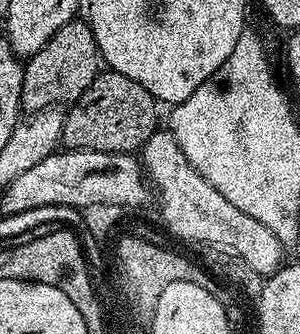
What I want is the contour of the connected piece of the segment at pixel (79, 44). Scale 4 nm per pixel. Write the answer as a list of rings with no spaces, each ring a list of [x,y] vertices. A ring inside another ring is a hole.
[[[76,17],[63,25],[37,53],[27,59],[24,69],[21,105],[26,112],[76,104],[78,97],[93,84],[99,74],[97,42],[88,22]]]

